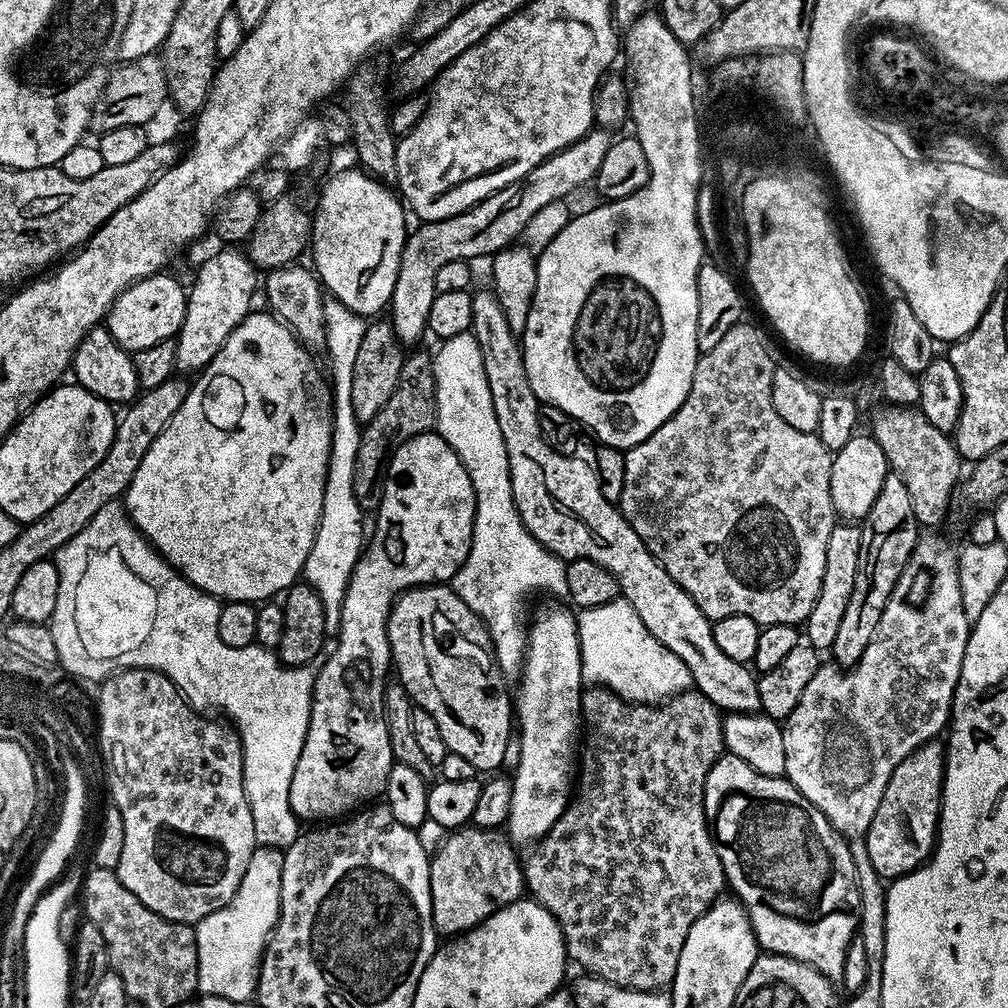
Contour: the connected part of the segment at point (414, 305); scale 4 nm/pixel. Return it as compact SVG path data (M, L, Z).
M593 127L581 140L569 148L555 152L534 170L530 170L515 184L487 196L482 202L445 220L430 220L417 225L404 241L402 258L399 260L398 278L390 301L390 323L401 345L416 346L420 335L428 332L430 302L436 297L436 279L446 262L455 260L475 261L475 256L491 257L523 237L526 226L538 210L550 206L550 202L567 201L571 192L593 183L602 166L602 158L610 150L613 133Z

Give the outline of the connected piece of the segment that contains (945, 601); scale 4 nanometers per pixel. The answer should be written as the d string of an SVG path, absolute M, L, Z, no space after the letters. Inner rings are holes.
M936 534L924 535L917 539L912 556L908 560L908 565L902 570L902 574L886 602L886 610L883 618L880 620L880 629L876 631L876 637L872 639L870 646L866 646L866 650L859 662L853 668L847 670L832 662L821 663L819 670L814 674L814 678L810 678L810 683L806 686L806 690L802 690L802 698L798 698L798 706L794 706L794 710L782 724L784 745L786 746L784 776L811 804L818 806L818 810L822 810L822 814L826 814L828 821L845 838L860 838L867 833L870 822L878 810L878 802L882 802L882 794L886 790L886 782L890 782L890 774L894 774L894 770L898 765L911 752L918 750L918 746L937 739L950 724L952 696L956 692L956 685L960 683L960 671L964 661L964 651L968 645L970 622L966 618L966 610L962 610L962 590L960 589L958 570L956 569L957 557L938 537L932 536ZM932 552L936 552L936 584L932 584L932 592L928 592L928 580L924 580L924 572L928 572L928 560L932 560Z

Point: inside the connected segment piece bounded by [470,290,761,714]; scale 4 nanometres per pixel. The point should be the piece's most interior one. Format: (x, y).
(558, 497)

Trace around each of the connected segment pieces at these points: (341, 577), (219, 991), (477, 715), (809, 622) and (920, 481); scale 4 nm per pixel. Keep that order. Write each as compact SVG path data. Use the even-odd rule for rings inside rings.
M331 298L324 301L324 329L328 352L330 376L330 399L332 401L332 449L328 455L328 473L324 483L324 505L316 527L316 537L310 546L310 554L304 563L303 583L310 585L314 594L322 600L324 611L324 635L336 638L340 635L342 602L346 598L346 586L352 577L354 566L360 560L360 553L366 547L366 514L354 498L354 462L358 458L361 420L354 415L350 406L350 378L354 378L354 357L366 327L365 317L357 316L342 302Z
M257 847L246 866L246 874L242 874L242 882L224 908L211 912L194 926L198 942L198 989L203 995L226 998L243 1005L256 995L256 979L260 973L260 960L264 956L264 947L280 917L280 895L282 894L282 862L283 855L277 849Z
M426 584L409 588L396 597L388 614L387 625L394 676L412 699L413 705L426 710L426 714L438 722L442 742L446 742L448 751L466 758L477 773L495 773L508 752L508 739L514 736L514 700L510 692L508 696L509 685L496 664L492 639L478 614L474 614L474 610L470 610L470 606L466 606L466 602L462 602L451 587Z
M838 522L830 530L830 542L826 542L826 570L822 570L822 586L818 590L814 610L810 610L807 620L802 625L806 643L818 650L830 650L834 646L834 637L837 636L842 618L846 614L846 605L850 602L850 594L854 594L854 578L858 578L858 562L860 561L860 547L862 546L860 530L861 525L856 522Z
M883 406L872 416L871 436L882 446L888 467L906 486L912 503L912 513L916 515L917 525L932 530L935 524L944 520L952 491L957 491L962 480L960 456L949 433L930 426L930 422L912 406Z

